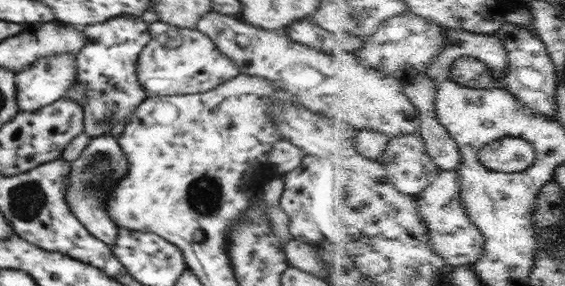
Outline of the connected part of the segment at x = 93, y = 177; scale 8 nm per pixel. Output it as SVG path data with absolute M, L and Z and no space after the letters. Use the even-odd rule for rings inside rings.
M108 134L91 138L80 157L70 162L65 200L71 213L91 235L96 236L97 240L105 242L110 247L115 244L119 229L107 214L106 202L108 202L108 196L114 186L126 175L128 170L130 170L130 164L123 149L119 146L116 137Z

